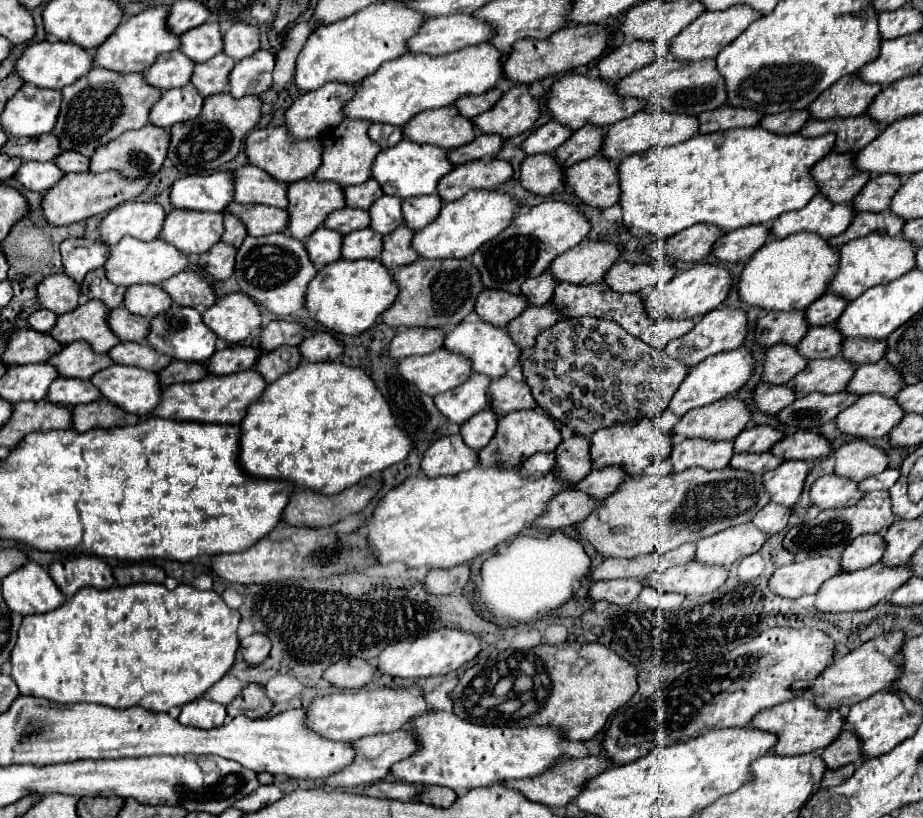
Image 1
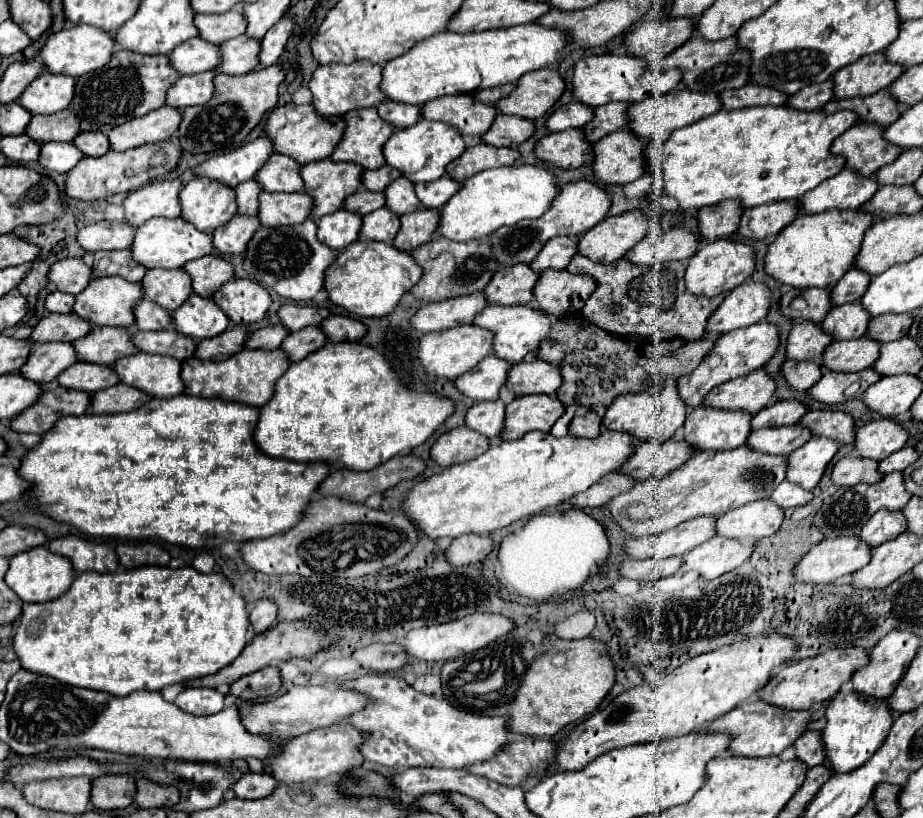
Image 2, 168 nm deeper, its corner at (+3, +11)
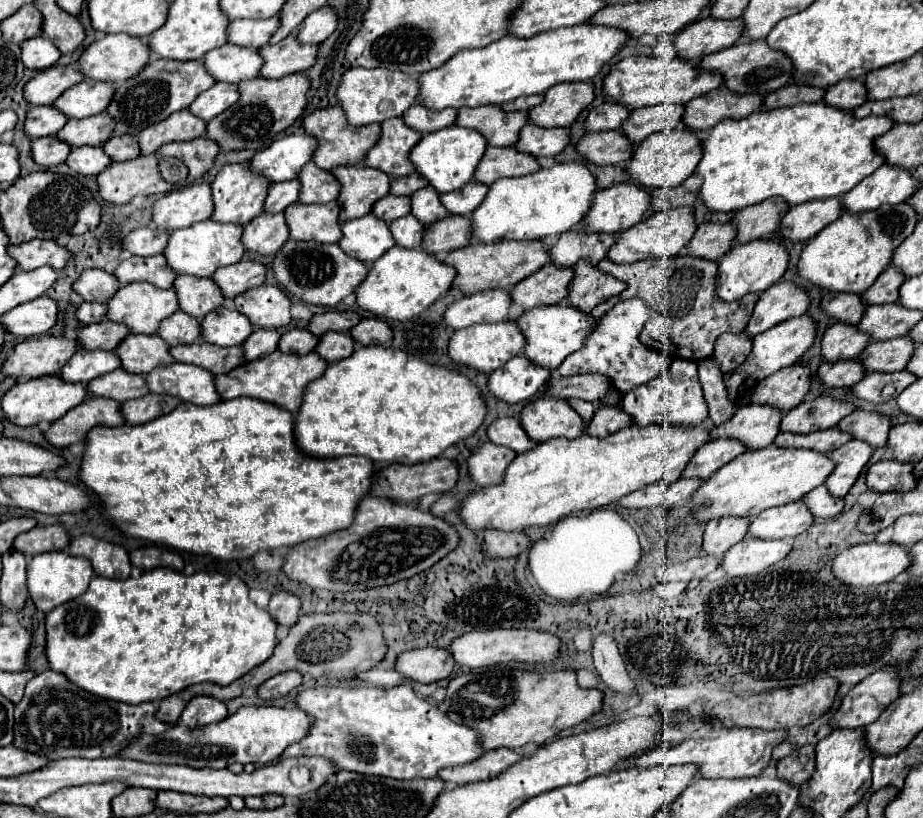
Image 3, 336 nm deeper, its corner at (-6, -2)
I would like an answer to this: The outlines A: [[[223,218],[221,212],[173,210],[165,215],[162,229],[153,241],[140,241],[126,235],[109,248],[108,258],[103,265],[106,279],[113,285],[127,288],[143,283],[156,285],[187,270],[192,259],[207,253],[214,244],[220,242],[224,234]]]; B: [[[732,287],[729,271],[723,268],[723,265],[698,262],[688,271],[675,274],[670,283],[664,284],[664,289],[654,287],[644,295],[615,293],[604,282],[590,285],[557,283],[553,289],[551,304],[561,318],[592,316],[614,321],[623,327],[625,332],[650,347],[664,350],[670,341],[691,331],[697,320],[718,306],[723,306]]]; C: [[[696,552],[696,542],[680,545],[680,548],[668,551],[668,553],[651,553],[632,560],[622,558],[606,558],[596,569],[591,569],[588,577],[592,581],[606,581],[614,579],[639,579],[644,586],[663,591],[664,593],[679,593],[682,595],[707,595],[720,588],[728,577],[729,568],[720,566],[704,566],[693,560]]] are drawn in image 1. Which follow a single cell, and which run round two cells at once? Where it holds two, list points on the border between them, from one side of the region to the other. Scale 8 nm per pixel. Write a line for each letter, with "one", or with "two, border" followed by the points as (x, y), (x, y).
A: two, border (157, 239), (172, 244), (191, 259)
B: two, border (641, 295), (644, 312), (654, 320), (693, 319), (695, 321)
C: two, border (692, 560), (670, 566), (660, 573), (657, 571), (652, 572), (642, 579)

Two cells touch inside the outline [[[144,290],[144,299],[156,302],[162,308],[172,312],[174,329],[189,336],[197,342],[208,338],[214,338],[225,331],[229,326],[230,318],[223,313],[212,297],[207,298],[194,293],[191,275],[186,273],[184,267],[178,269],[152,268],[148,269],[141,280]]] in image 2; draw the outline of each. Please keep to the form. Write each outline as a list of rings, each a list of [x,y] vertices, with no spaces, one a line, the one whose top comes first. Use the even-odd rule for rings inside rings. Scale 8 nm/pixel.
[[[184,267],[178,269],[148,269],[141,280],[144,299],[156,302],[166,310],[177,311],[194,293],[191,275]]]
[[[191,293],[187,302],[172,313],[174,329],[197,342],[214,338],[229,326],[230,318],[223,313],[212,297]]]

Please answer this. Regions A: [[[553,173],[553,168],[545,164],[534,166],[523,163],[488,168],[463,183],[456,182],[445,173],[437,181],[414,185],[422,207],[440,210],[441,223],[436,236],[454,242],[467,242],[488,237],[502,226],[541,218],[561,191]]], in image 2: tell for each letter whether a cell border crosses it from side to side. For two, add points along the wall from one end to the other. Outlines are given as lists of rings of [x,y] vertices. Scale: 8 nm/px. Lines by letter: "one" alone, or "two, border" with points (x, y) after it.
A: two, border (462, 183), (452, 196), (440, 209)

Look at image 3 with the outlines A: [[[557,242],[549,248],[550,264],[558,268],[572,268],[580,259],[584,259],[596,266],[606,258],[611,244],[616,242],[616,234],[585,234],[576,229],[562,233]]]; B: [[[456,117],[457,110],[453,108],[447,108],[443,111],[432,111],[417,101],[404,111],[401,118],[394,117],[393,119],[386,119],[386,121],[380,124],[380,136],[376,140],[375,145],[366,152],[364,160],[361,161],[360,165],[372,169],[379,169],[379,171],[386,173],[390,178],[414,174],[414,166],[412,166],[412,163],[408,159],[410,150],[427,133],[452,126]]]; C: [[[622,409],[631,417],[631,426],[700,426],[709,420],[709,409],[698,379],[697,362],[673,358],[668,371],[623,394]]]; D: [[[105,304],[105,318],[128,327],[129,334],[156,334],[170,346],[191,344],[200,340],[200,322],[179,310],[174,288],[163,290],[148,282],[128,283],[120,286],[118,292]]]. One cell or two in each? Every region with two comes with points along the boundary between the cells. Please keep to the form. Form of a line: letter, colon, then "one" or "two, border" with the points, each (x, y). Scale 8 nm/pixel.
A: one
B: two, border (401, 118), (411, 129), (417, 130), (423, 135)
C: one
D: two, border (179, 310), (166, 316), (159, 323), (156, 333)

